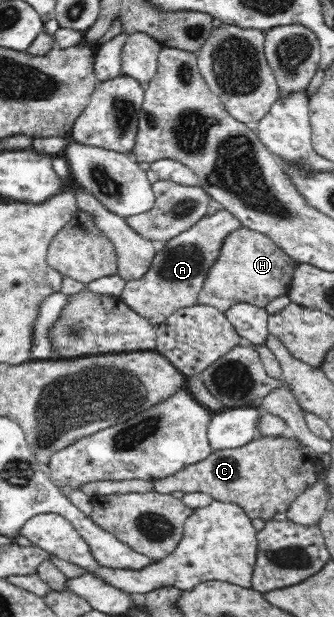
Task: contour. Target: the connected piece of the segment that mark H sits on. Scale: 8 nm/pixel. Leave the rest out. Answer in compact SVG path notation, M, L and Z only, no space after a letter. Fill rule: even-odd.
M243 225L225 236L215 264L207 270L198 304L214 306L221 312L239 303L266 309L278 296L288 295L298 264L272 238Z

